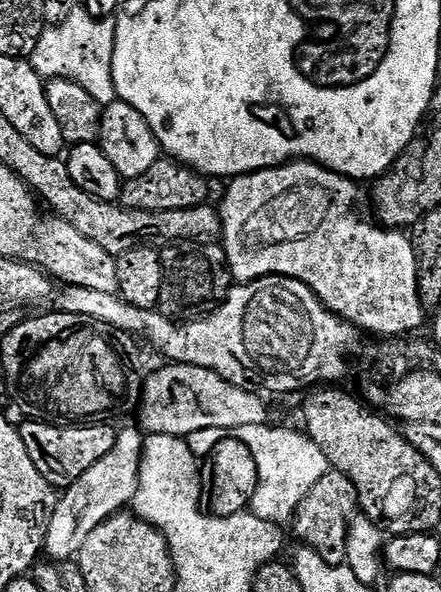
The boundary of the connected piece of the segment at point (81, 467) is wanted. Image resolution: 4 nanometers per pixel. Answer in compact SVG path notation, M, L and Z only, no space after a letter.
M29 420L20 425L23 446L27 446L27 454L31 454L31 462L35 462L35 470L47 478L54 489L64 490L70 484L82 478L87 470L99 462L105 454L109 454L115 446L118 429L98 422L88 426L62 426L60 424L42 424L39 420Z

